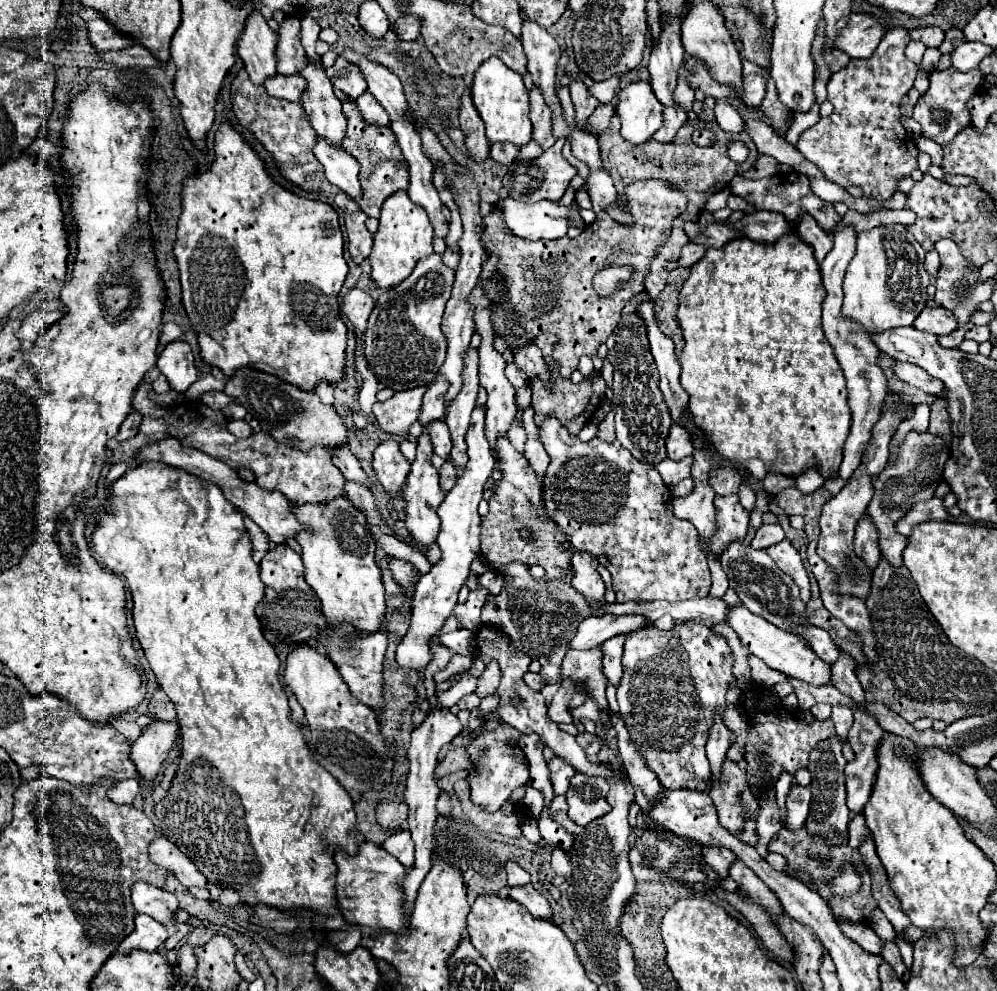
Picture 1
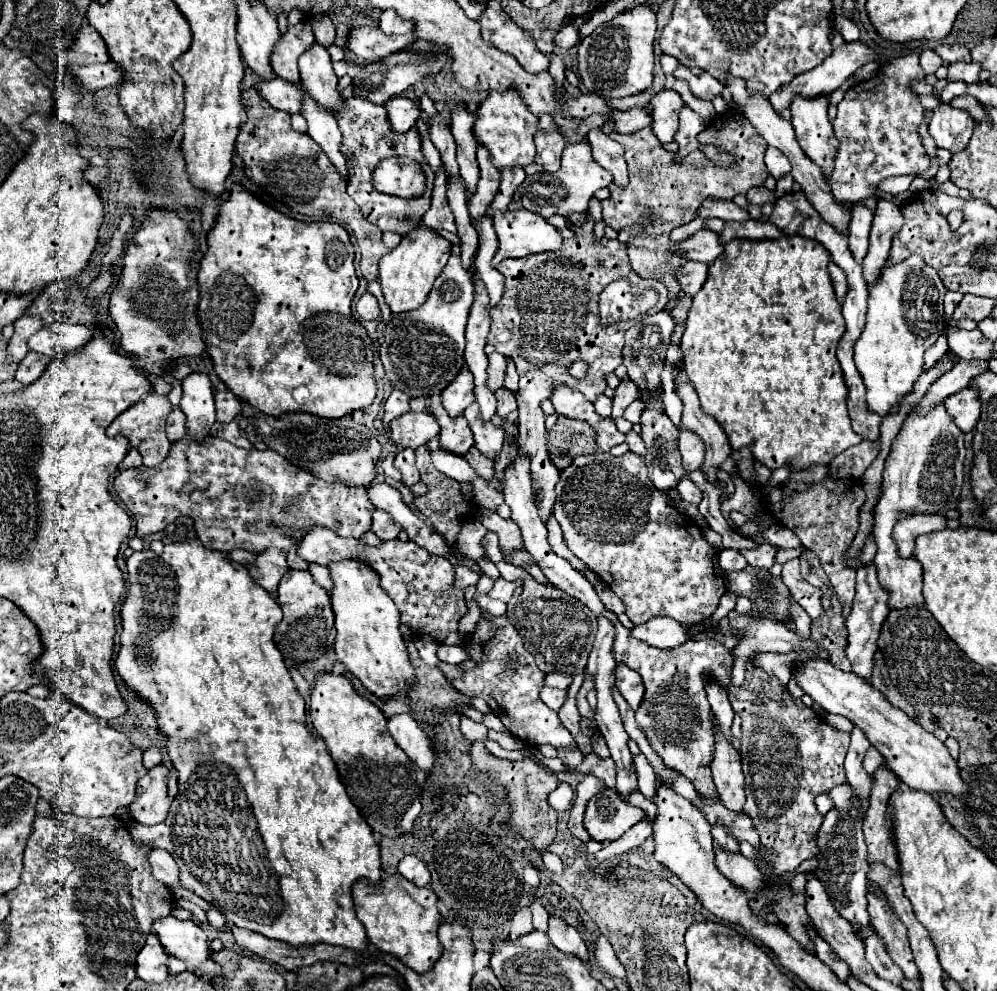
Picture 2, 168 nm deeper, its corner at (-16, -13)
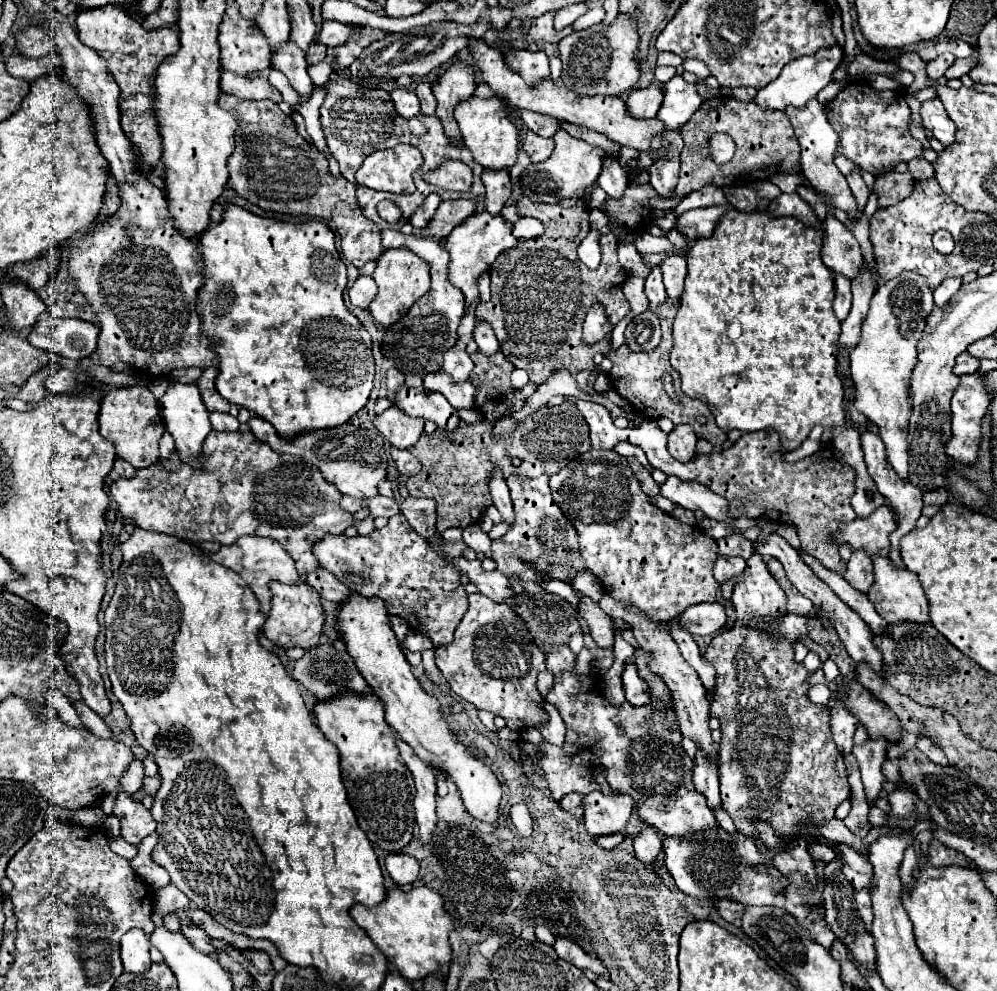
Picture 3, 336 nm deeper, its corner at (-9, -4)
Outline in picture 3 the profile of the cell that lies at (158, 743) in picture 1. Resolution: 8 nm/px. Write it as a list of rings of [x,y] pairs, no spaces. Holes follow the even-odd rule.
[[[117,794],[113,814],[119,818],[121,824],[121,838],[133,846],[139,846],[145,836],[149,836],[155,830],[151,810],[147,810],[143,804],[135,802],[129,794]]]

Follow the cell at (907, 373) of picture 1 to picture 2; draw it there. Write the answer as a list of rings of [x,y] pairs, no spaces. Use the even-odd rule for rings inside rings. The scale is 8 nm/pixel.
[[[962,389],[946,397],[944,407],[954,419],[958,429],[972,431],[976,427],[976,421],[980,417],[980,401],[978,401],[978,395],[972,393],[972,389]]]

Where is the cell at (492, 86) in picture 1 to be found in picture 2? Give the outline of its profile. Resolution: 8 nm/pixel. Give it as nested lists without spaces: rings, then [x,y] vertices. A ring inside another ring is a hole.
[[[492,91],[480,105],[478,109],[480,117],[474,123],[474,135],[480,145],[486,145],[490,149],[492,163],[498,169],[504,167],[526,167],[534,163],[536,157],[536,147],[534,147],[534,133],[538,131],[538,117],[530,113],[528,105],[520,97],[520,91]]]

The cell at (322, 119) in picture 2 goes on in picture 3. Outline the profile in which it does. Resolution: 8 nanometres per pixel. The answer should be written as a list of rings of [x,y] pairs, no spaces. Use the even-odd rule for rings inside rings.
[[[285,42],[283,46],[279,46],[273,56],[271,56],[271,64],[275,70],[283,72],[289,78],[289,84],[299,92],[301,96],[301,104],[305,100],[309,100],[311,92],[313,92],[313,82],[307,74],[307,62],[305,62],[305,52],[295,46],[293,42]]]

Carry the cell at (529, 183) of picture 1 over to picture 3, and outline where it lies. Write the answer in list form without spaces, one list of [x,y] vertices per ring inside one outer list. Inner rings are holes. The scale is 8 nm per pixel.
[[[557,130],[553,140],[555,140],[555,150],[553,150],[551,158],[541,162],[541,164],[531,164],[521,174],[521,180],[519,180],[523,194],[533,198],[533,202],[555,204],[555,202],[565,200],[565,198],[581,198],[585,194],[585,188],[597,180],[603,160],[605,158],[619,158],[619,152],[605,152],[603,148],[591,146],[583,140],[569,136],[565,130]]]

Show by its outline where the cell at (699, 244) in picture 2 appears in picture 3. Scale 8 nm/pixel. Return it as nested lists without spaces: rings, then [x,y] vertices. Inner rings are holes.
[[[643,232],[635,238],[635,246],[639,250],[639,254],[659,254],[671,248],[671,242],[665,236],[651,236],[649,232]]]

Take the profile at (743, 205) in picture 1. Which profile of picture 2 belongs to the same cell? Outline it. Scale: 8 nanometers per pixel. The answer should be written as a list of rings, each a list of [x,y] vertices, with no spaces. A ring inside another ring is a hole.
[[[710,199],[702,207],[702,211],[698,211],[698,217],[720,217],[724,221],[740,221],[740,223],[750,219],[748,211],[740,209],[732,201],[714,201],[714,199]]]

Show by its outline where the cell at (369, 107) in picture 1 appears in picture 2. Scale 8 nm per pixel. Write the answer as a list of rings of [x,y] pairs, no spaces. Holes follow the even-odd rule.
[[[392,97],[388,103],[384,103],[384,109],[388,111],[390,127],[398,133],[406,133],[410,127],[414,127],[416,117],[420,117],[420,109],[408,97]]]

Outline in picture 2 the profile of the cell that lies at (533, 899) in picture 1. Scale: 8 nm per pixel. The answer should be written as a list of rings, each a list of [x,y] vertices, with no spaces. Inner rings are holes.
[[[550,917],[548,919],[548,937],[554,947],[558,947],[564,953],[574,953],[580,959],[588,957],[588,949],[580,937],[580,933],[568,925],[562,917]]]

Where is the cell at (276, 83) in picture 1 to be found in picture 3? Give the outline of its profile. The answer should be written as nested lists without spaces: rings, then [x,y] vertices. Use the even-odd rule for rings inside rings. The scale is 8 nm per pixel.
[[[233,72],[221,74],[221,92],[233,94],[243,100],[273,100],[281,102],[281,92],[269,86],[265,76],[237,76]]]

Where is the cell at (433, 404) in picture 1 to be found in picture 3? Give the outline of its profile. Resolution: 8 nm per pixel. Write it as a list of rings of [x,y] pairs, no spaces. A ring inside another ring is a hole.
[[[457,342],[453,348],[449,348],[443,354],[443,370],[453,376],[455,382],[469,380],[469,374],[473,370],[473,360],[465,352],[465,344]]]

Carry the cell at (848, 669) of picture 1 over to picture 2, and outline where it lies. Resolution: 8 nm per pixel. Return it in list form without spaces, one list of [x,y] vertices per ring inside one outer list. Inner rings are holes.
[[[874,561],[866,563],[858,569],[858,579],[856,579],[856,603],[852,605],[852,615],[846,619],[848,627],[848,647],[846,647],[846,657],[852,663],[852,673],[860,675],[862,679],[872,677],[872,667],[874,667],[874,653],[878,649],[876,641],[880,635],[880,627],[890,611],[888,605],[890,593],[880,585],[878,581],[878,571]]]

